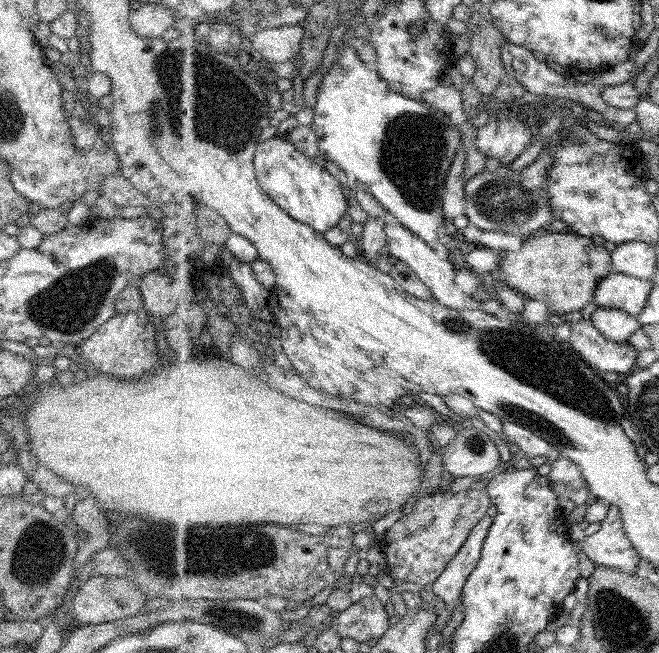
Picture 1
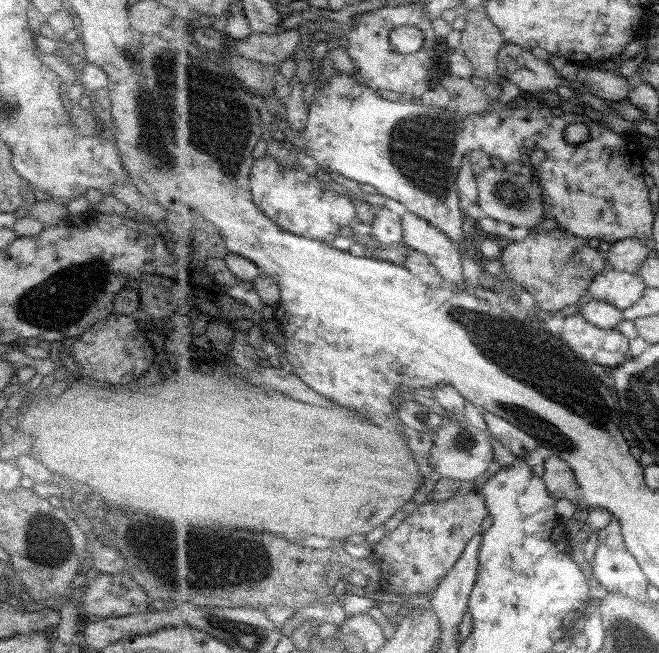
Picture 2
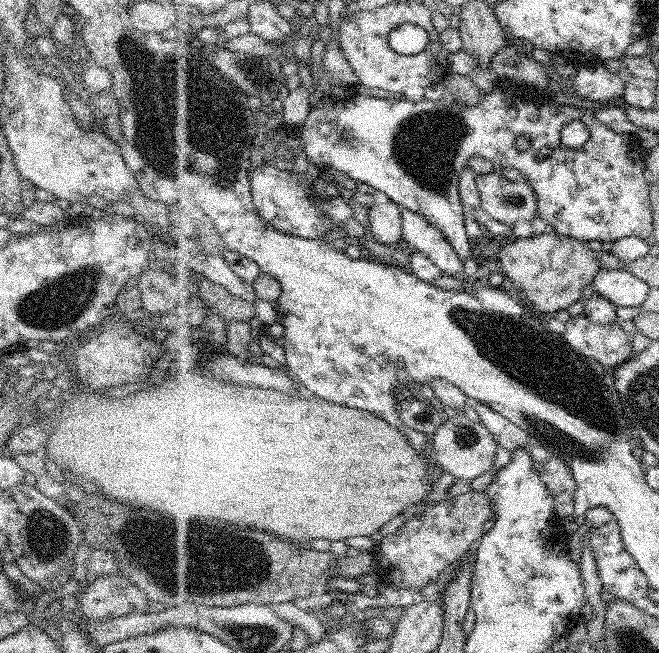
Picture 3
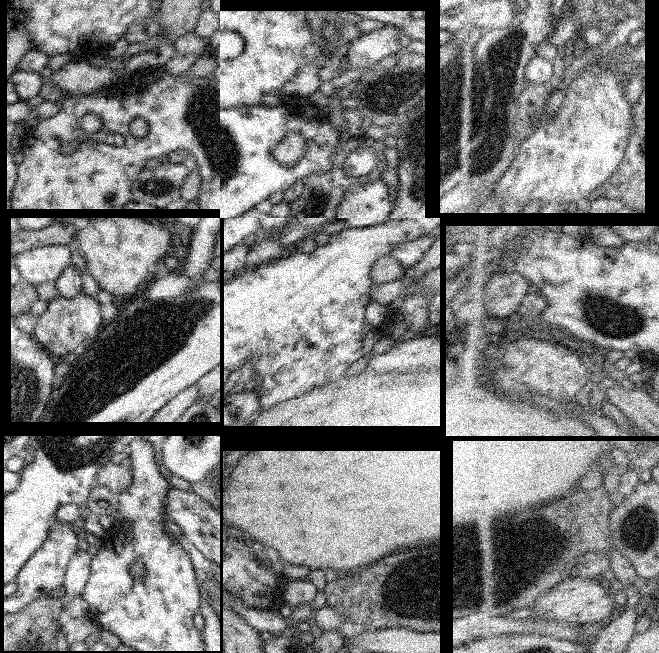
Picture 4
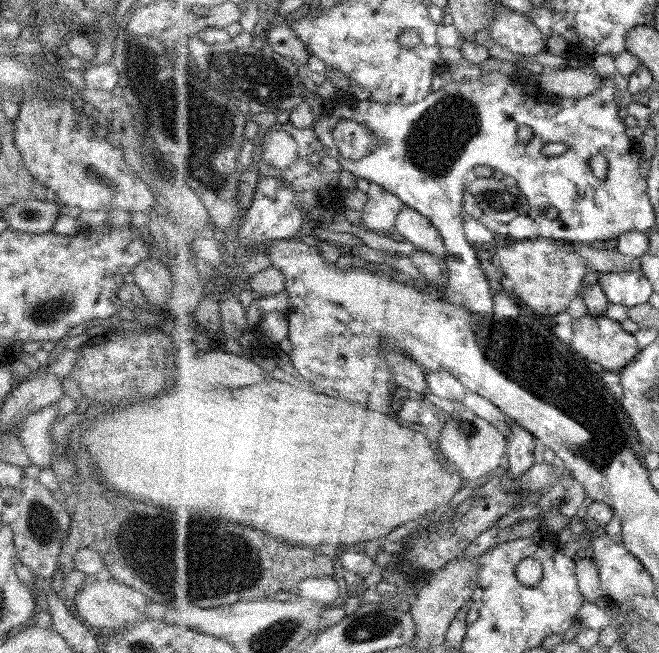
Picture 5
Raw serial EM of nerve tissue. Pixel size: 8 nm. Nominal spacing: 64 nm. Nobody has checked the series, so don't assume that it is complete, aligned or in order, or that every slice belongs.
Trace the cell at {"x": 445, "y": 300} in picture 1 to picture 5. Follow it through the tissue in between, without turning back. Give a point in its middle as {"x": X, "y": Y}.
{"x": 415, "y": 227}

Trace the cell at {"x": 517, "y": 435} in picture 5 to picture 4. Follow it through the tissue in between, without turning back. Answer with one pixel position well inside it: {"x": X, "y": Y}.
{"x": 152, "y": 616}

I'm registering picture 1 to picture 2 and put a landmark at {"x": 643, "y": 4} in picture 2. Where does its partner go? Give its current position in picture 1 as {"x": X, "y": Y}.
{"x": 642, "y": 15}

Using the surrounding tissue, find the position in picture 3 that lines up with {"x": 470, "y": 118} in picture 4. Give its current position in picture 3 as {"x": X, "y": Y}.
{"x": 176, "y": 121}

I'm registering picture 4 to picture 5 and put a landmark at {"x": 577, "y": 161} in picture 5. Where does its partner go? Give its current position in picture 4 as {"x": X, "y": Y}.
{"x": 87, "y": 148}

